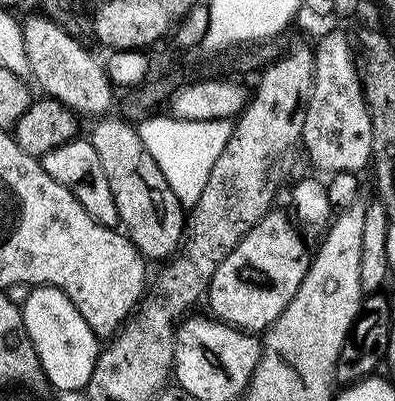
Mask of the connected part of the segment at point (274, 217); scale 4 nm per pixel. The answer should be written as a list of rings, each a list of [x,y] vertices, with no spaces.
[[[276,209],[268,210],[258,223],[249,228],[237,246],[215,268],[205,292],[205,303],[211,306],[216,320],[244,333],[263,333],[287,307],[287,302],[297,293],[308,260],[295,232],[296,224],[286,219]]]

